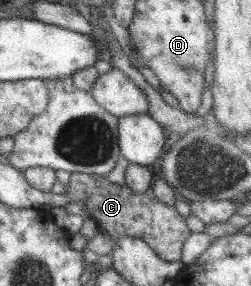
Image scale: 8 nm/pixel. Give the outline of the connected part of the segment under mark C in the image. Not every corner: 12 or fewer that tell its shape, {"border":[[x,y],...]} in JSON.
{"border":[[71,172],[84,204],[115,243],[137,236],[165,262],[190,235],[173,206],[97,174]]}

